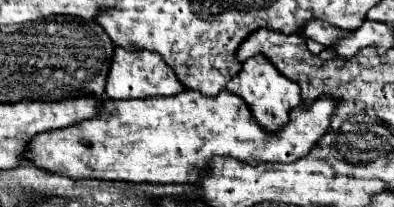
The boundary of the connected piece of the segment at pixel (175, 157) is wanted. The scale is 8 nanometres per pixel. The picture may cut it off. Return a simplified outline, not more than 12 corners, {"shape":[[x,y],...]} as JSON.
{"shape":[[106,100],[24,158],[76,180],[186,184],[212,156],[294,162],[336,100],[266,134],[246,102]]}

